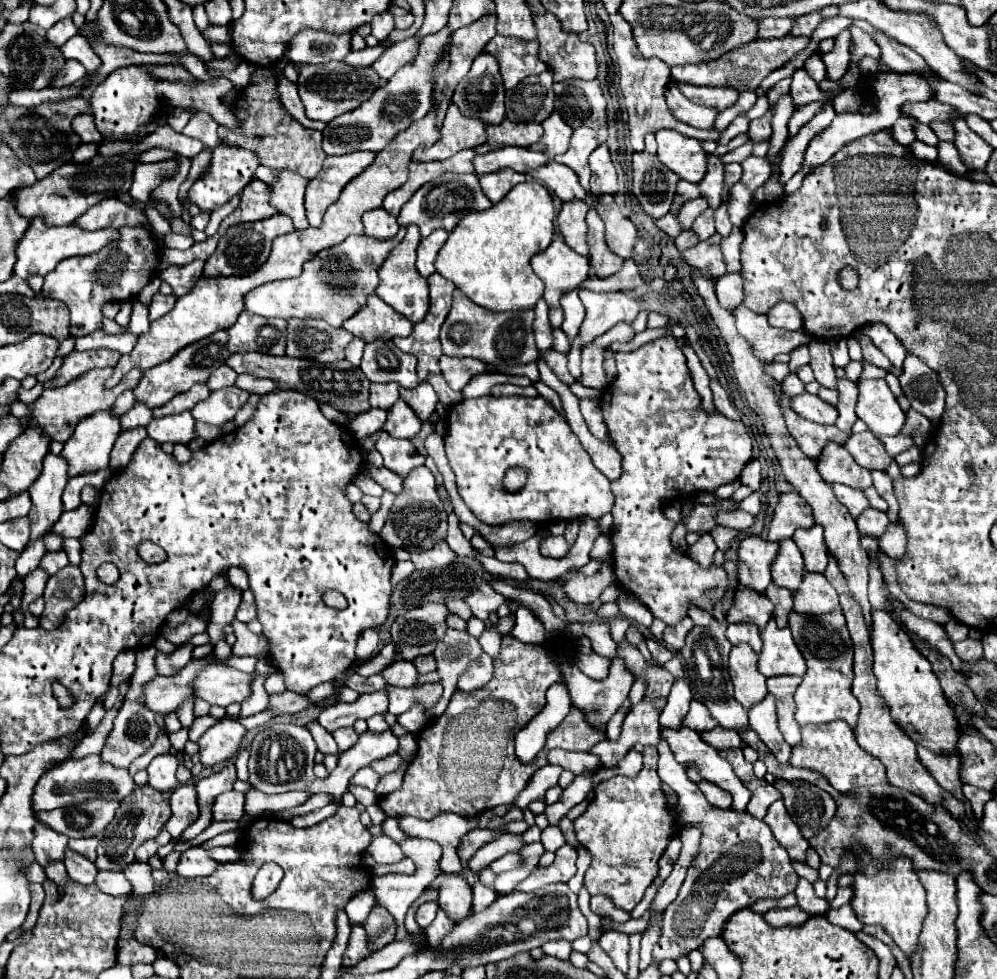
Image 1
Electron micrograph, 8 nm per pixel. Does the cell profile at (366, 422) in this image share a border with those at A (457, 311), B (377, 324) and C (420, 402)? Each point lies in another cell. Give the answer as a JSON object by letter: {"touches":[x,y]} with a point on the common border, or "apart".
{"A":"apart","B":"apart","C":"apart"}

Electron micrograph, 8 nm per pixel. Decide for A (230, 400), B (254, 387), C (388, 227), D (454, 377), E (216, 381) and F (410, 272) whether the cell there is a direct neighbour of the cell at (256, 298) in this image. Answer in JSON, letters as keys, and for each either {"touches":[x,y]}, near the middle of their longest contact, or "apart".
{"A":"apart","B":"apart","C":{"touches":[379,237]},"D":"apart","E":"apart","F":{"touches":[386,257]}}

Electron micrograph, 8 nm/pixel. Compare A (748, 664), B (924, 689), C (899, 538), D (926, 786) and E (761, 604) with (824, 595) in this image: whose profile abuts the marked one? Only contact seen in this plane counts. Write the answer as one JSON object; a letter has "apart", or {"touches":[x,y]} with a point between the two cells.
{"A":"apart","B":"apart","C":"apart","D":{"touches":[833,588]},"E":"apart"}

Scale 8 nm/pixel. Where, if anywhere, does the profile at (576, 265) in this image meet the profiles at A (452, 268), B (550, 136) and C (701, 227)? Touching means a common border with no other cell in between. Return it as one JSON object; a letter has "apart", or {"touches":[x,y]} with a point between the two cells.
{"A":{"touches":[534,270]},"B":"apart","C":"apart"}

